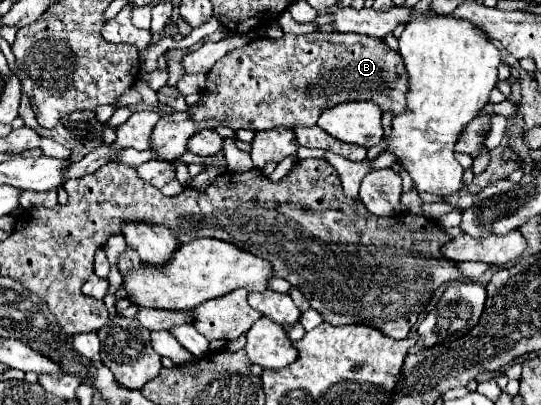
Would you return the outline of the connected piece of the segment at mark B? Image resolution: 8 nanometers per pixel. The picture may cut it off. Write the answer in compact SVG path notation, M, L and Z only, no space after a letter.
M318 31L318 33L310 33L310 35L298 35L298 37L296 35L284 35L280 39L268 39L268 37L254 39L252 43L244 45L242 49L234 49L228 55L224 55L220 61L216 61L216 65L208 73L206 89L204 89L204 93L200 95L200 101L194 107L188 107L188 111L184 111L184 113L168 113L154 125L154 131L152 131L152 137L150 137L152 151L156 151L156 159L178 161L180 155L186 153L186 143L192 137L192 133L202 131L202 129L216 129L220 125L230 127L234 131L238 131L238 129L264 131L264 129L272 129L272 127L288 127L288 129L292 129L292 127L314 127L324 109L334 107L338 103L346 103L346 101L374 101L382 111L390 111L392 115L402 113L406 109L406 69L404 69L400 53L392 51L382 39L374 39L374 37L368 37L368 35L342 35L342 33Z

